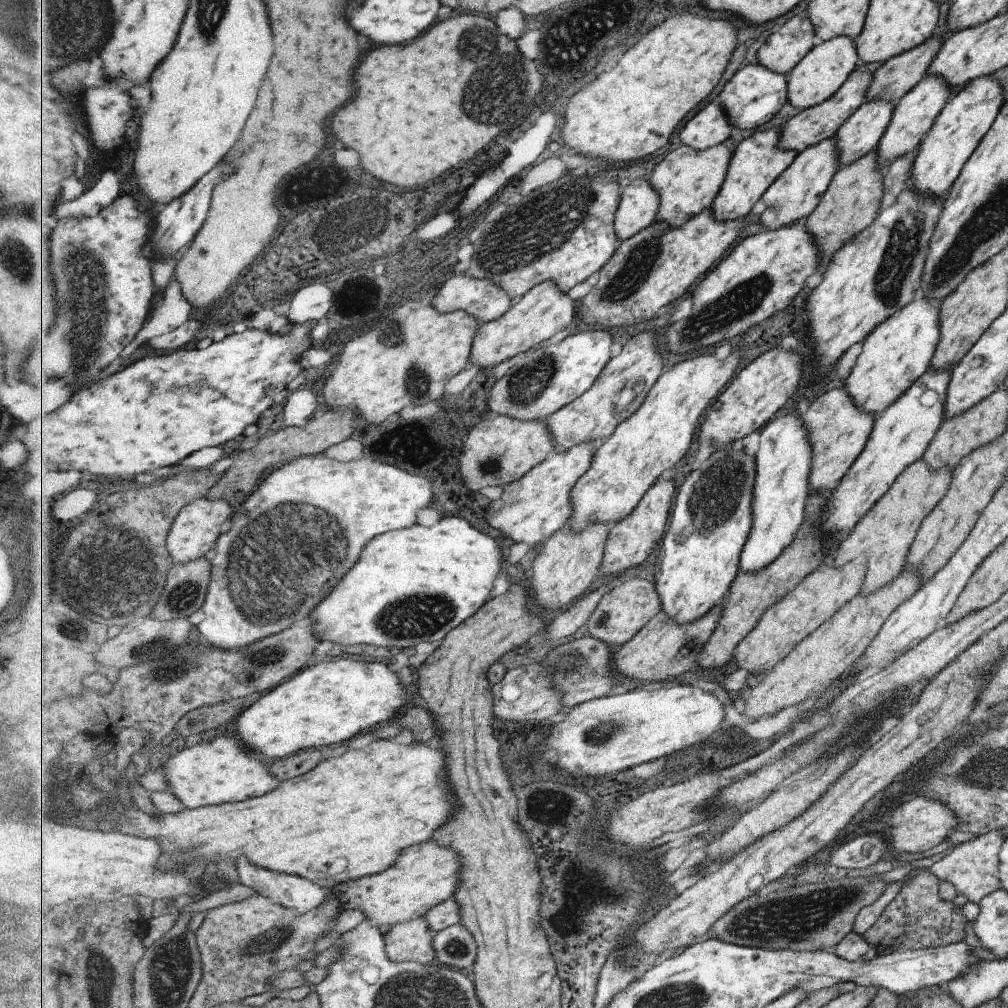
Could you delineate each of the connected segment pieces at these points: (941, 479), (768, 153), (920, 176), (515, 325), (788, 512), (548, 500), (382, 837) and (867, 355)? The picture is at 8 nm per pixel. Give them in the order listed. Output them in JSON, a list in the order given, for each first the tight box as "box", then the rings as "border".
[{"box":[833,460,951,595],"border":[[[922,460],[913,462],[898,475],[888,492],[865,514],[863,520],[840,546],[833,560],[836,567],[844,567],[848,562],[856,560],[862,560],[867,566],[862,595],[875,593],[901,573],[922,521],[944,498],[951,476],[949,469],[933,471]]]},{"box":[712,128,800,222],"border":[[[781,128],[756,133],[742,141],[734,151],[728,178],[712,206],[717,219],[728,222],[748,218],[771,186],[795,164],[800,153],[781,148]]]},{"box":[910,76,1003,198],"border":[[[993,76],[978,77],[947,100],[927,136],[919,144],[917,155],[911,164],[910,186],[918,195],[946,198],[966,161],[990,130],[1003,104],[1001,83],[995,81]]]},{"box":[471,281,580,368],"border":[[[546,281],[532,289],[530,293],[515,302],[508,314],[498,320],[484,323],[479,328],[475,345],[471,354],[472,364],[483,368],[492,368],[500,362],[522,354],[530,346],[550,340],[560,330],[566,330],[576,315],[578,316],[580,302],[570,298],[568,293],[560,290],[554,281]]]},{"box":[741,414,811,573],"border":[[[796,414],[781,417],[762,430],[761,451],[757,458],[755,486],[755,525],[744,547],[741,570],[762,573],[779,560],[795,543],[805,522],[811,470],[811,446],[803,418]]]},{"box":[485,443,600,548],"border":[[[584,443],[567,451],[555,451],[526,477],[506,486],[497,501],[485,505],[487,522],[514,543],[529,544],[531,548],[542,542],[546,544],[575,520],[571,492],[591,469],[600,445]]]},{"box":[117,736,456,884],"border":[[[405,736],[393,738],[392,740],[378,740],[365,746],[365,748],[348,750],[341,756],[324,759],[314,770],[303,774],[301,777],[285,780],[283,785],[280,785],[276,790],[270,791],[264,796],[254,797],[242,802],[224,803],[223,805],[212,805],[200,807],[199,809],[185,808],[182,812],[174,814],[162,812],[157,808],[159,813],[152,815],[144,812],[142,808],[137,807],[128,800],[128,795],[121,797],[121,799],[125,801],[124,808],[126,812],[121,815],[117,830],[125,835],[159,840],[163,851],[161,854],[161,868],[164,871],[178,871],[182,864],[184,864],[183,869],[186,869],[197,861],[214,862],[221,868],[234,869],[242,857],[247,857],[251,863],[259,867],[304,877],[320,884],[323,884],[326,879],[330,880],[330,878],[336,880],[337,883],[346,883],[347,881],[371,877],[391,869],[396,861],[400,864],[401,856],[405,853],[405,850],[408,847],[428,842],[434,836],[434,832],[444,822],[448,822],[448,818],[452,816],[452,812],[456,808],[454,794],[450,792],[450,784],[446,782],[446,752],[442,750],[442,746],[436,745],[433,747],[430,743],[416,743],[415,740],[412,742],[410,737]]]},{"box":[843,297,940,417],"border":[[[916,297],[912,304],[907,304],[902,310],[888,317],[865,338],[862,352],[843,384],[858,409],[878,417],[928,370],[940,338],[939,306],[937,303],[932,303],[930,299]]]}]

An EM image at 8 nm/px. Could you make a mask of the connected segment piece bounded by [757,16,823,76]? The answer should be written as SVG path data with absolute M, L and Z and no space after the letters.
M796 16L782 30L771 34L757 52L760 64L777 73L794 73L800 61L822 43L815 33L810 17Z

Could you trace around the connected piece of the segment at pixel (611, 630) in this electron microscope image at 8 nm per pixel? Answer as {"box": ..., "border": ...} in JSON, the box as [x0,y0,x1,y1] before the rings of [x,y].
{"box":[588,574,663,649],"border":[[[651,574],[630,577],[597,604],[588,628],[592,636],[619,649],[630,642],[655,616],[663,611],[663,599]]]}

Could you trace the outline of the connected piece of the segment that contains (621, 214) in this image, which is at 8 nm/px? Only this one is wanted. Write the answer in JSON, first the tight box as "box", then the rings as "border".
{"box":[616,176,661,242],"border":[[[648,176],[625,188],[616,217],[616,230],[622,242],[630,241],[657,222],[661,202],[661,194]]]}

